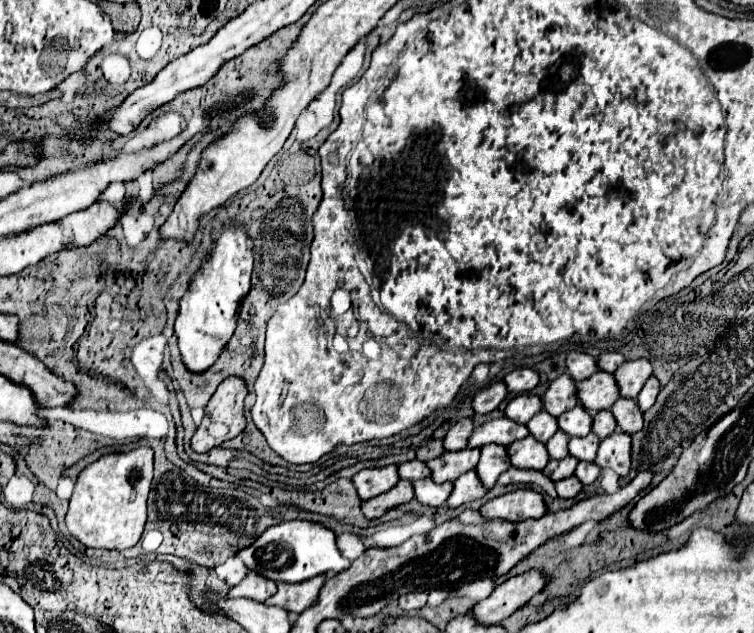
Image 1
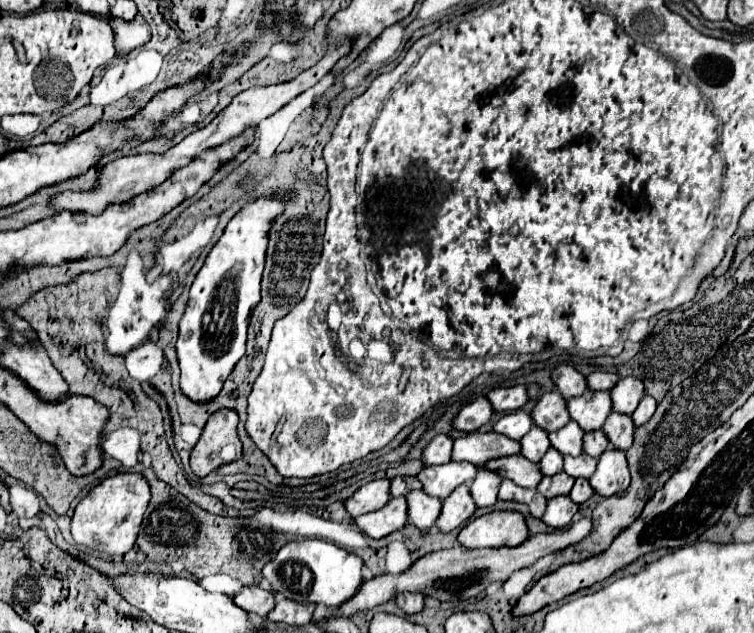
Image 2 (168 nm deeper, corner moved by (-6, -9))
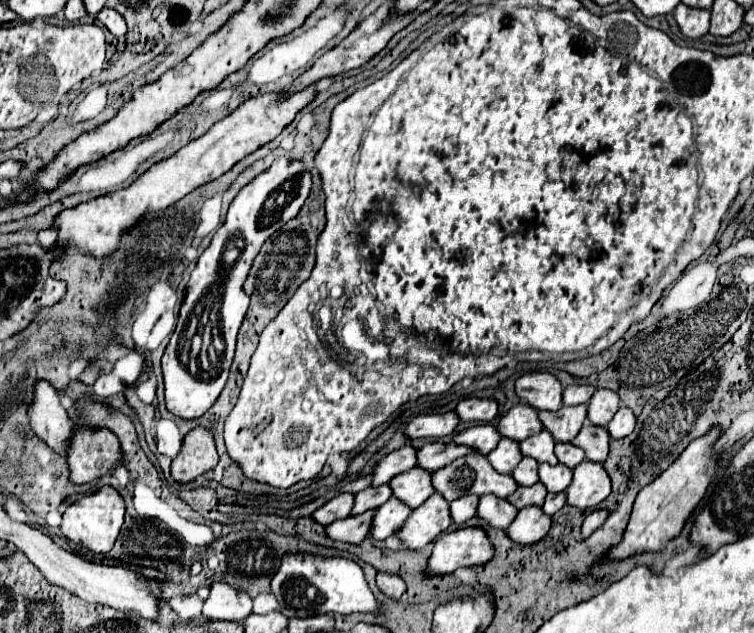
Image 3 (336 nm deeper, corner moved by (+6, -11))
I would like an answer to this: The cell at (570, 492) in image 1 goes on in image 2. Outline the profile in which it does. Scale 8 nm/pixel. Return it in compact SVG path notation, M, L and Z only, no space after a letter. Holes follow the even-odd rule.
M567 495L553 497L551 501L547 501L547 509L545 509L541 521L545 525L549 525L549 527L563 529L563 527L567 527L571 523L577 509L579 509L579 505L575 505Z

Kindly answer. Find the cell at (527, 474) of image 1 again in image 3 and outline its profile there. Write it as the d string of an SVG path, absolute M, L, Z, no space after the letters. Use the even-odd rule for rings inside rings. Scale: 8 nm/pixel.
M483 495L481 501L479 501L479 507L477 507L477 515L481 519L485 519L487 523L495 525L495 527L509 527L515 519L515 515L519 513L519 509L511 503L507 503L507 499L501 499L497 495Z

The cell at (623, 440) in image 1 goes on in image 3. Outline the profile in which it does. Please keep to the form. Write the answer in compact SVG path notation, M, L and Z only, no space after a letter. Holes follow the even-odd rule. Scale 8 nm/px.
M585 459L573 469L573 481L567 487L567 503L589 509L605 501L611 493L611 479L601 463Z

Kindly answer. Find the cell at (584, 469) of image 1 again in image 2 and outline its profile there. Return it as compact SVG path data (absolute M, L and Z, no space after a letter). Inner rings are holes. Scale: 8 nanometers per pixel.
M577 479L575 485L573 485L573 489L571 489L571 493L569 493L571 501L575 501L579 505L585 503L591 495L593 495L593 489L589 487L589 481L587 479Z

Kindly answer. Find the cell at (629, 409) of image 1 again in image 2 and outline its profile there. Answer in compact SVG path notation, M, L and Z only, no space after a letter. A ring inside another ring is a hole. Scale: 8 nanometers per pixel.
M611 413L607 417L607 421L603 423L603 433L609 439L609 443L615 449L627 451L633 445L633 421L627 415L619 415L619 413Z

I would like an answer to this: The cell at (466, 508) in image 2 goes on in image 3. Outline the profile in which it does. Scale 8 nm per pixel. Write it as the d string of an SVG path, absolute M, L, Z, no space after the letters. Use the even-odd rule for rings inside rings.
M431 495L427 503L417 507L407 523L401 527L397 537L405 549L423 549L427 543L437 539L451 525L449 501L443 495Z

